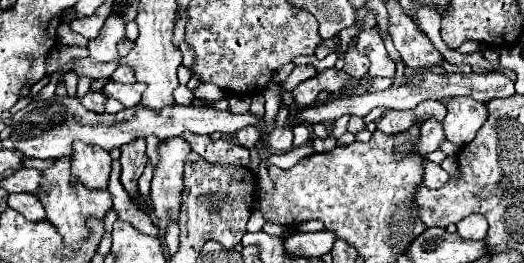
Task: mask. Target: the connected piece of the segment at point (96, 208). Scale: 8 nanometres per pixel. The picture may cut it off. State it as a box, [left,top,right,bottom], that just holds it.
[38,156,112,246]

